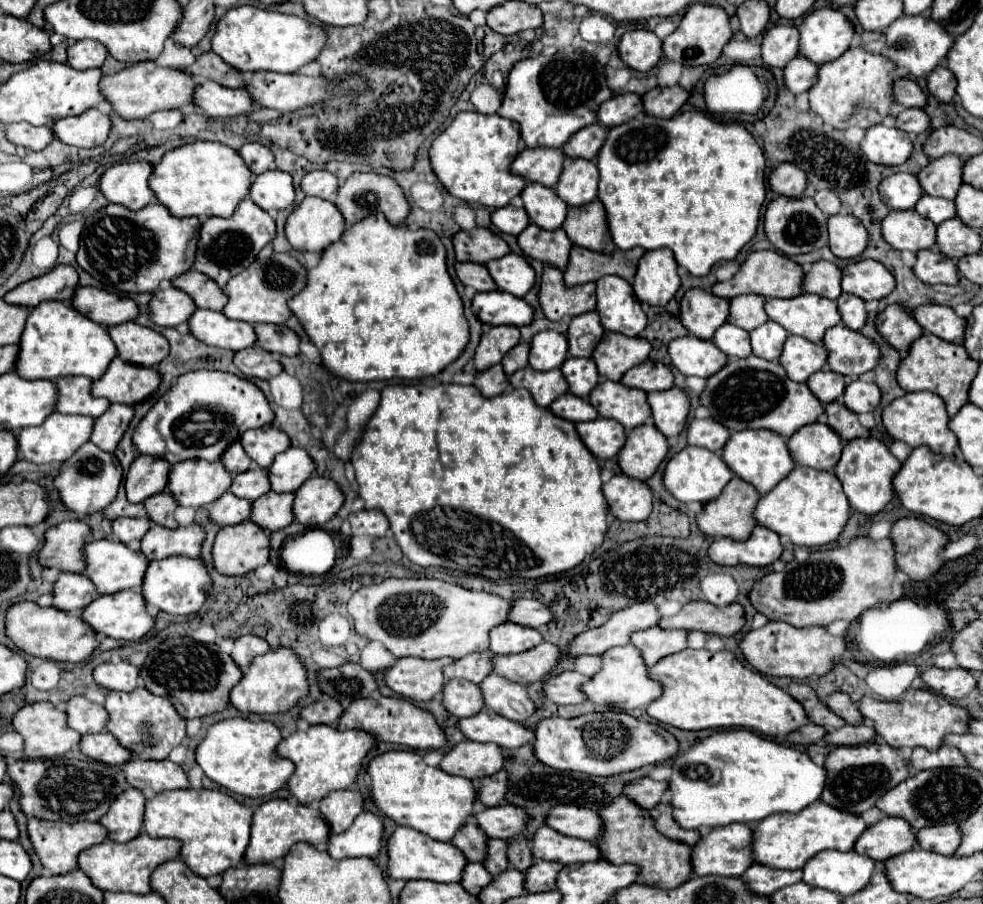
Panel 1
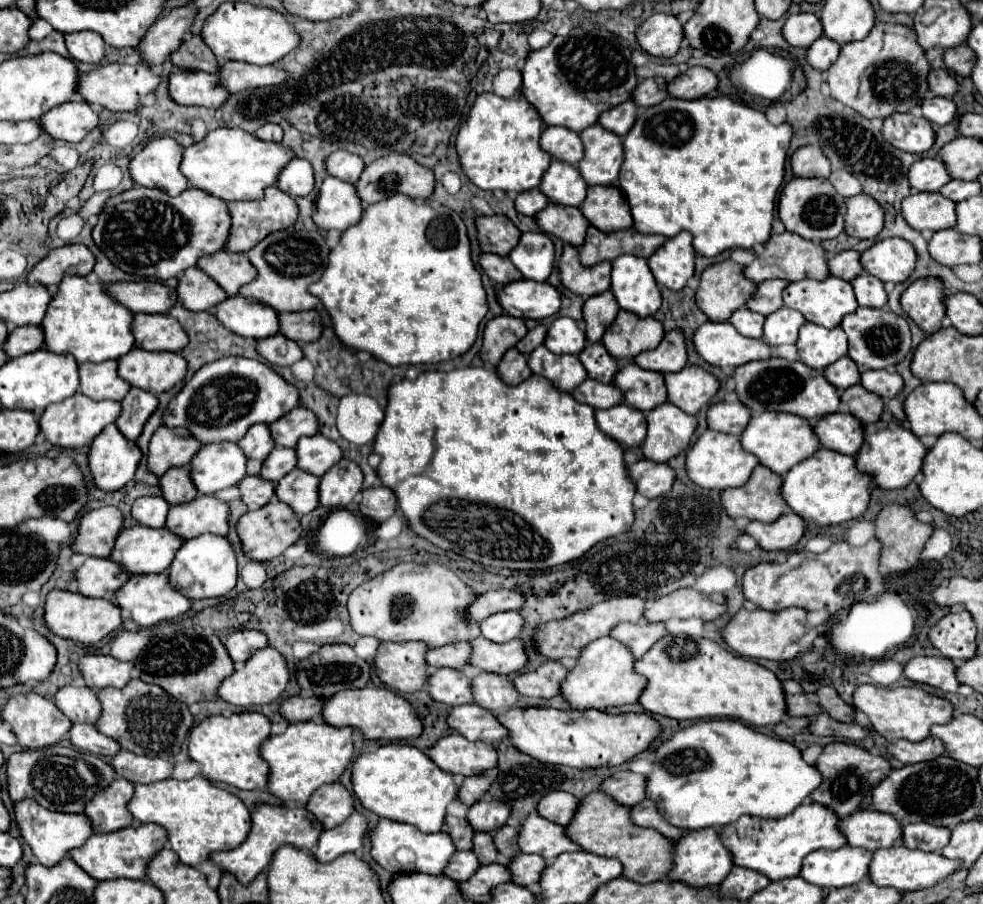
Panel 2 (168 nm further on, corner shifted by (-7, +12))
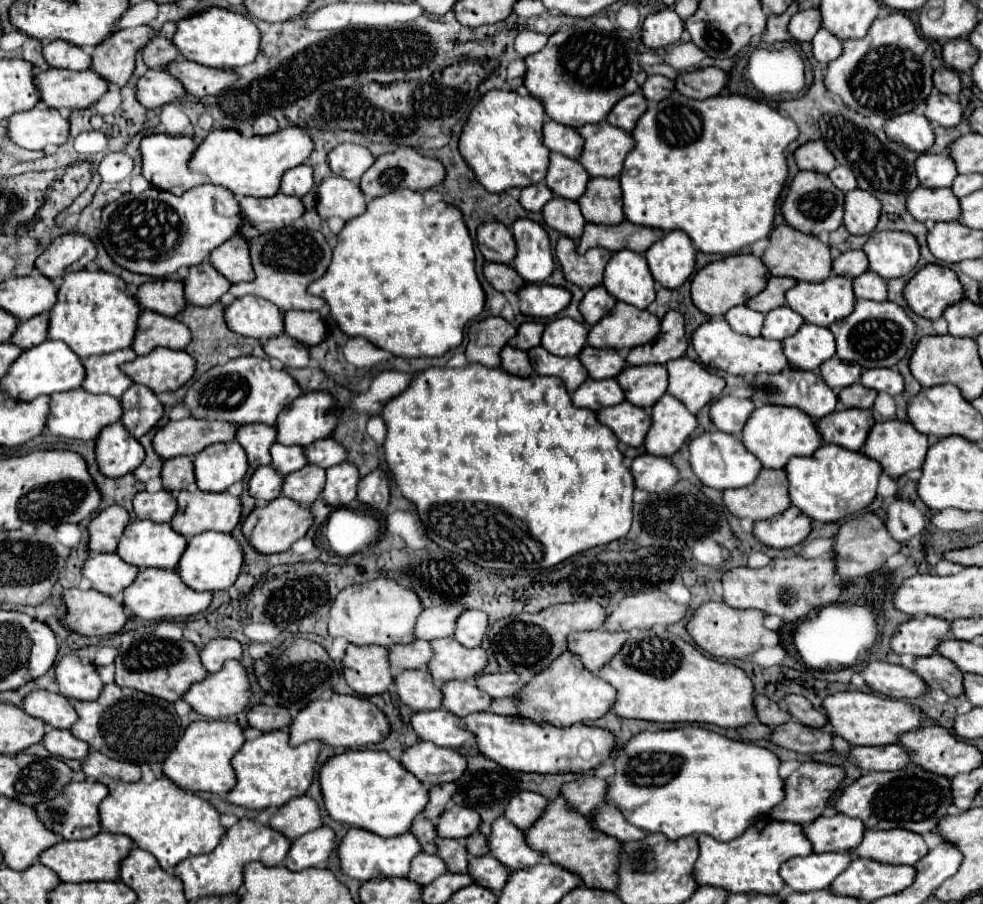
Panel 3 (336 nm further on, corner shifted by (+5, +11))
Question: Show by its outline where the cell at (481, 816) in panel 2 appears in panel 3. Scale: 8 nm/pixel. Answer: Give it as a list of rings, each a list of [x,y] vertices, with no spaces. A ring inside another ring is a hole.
[[[454,804],[454,806],[448,806],[446,812],[442,812],[440,818],[436,820],[436,834],[440,838],[462,840],[472,832],[476,832],[478,824],[480,824],[480,816],[476,812]]]

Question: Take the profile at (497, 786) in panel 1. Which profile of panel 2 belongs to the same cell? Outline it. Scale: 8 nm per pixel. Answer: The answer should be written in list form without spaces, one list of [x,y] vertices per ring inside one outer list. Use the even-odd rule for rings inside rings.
[[[494,767],[494,769],[480,773],[480,775],[466,777],[460,785],[460,801],[466,805],[474,805],[476,801],[480,801],[488,793],[492,783],[496,781],[496,775],[498,775],[498,771]]]

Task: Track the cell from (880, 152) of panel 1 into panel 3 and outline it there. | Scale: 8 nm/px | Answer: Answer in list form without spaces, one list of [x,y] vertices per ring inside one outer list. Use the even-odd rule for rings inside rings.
[[[906,112],[892,118],[886,124],[886,134],[898,144],[904,144],[906,148],[912,148],[920,154],[928,152],[928,148],[934,144],[932,122],[924,114],[916,112]]]

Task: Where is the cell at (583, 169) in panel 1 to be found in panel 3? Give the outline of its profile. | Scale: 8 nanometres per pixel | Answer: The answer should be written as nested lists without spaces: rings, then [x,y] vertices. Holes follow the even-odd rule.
[[[602,120],[600,124],[588,124],[580,128],[584,138],[584,152],[580,164],[590,176],[618,176],[624,168],[624,158],[634,148],[632,134],[624,132]]]

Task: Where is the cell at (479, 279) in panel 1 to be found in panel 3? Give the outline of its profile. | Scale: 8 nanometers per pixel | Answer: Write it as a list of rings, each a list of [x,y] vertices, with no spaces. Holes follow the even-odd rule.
[[[486,262],[484,276],[498,292],[518,292],[524,286],[524,280],[520,278],[520,274],[512,266],[506,266],[506,264]]]

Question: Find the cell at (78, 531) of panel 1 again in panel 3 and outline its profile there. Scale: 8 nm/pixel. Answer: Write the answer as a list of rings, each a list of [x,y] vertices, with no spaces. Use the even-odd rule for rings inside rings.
[[[108,506],[96,518],[92,518],[90,552],[116,552],[124,528],[130,524],[130,514],[122,506]]]

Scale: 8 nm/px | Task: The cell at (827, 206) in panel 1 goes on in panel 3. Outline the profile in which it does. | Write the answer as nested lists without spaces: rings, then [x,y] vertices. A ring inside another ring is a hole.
[[[836,166],[830,174],[830,180],[842,190],[842,192],[850,192],[850,190],[854,190],[858,184],[856,184],[856,176],[850,172],[850,168],[846,168],[846,166]]]

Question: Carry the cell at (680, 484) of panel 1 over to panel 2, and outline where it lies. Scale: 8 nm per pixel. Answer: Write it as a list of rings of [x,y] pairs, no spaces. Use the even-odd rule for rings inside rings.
[[[704,431],[696,443],[686,451],[686,473],[690,481],[704,489],[728,489],[728,487],[740,487],[748,481],[752,469],[758,465],[758,459],[750,453],[746,453],[740,447],[740,439],[734,435],[724,435],[718,431]]]

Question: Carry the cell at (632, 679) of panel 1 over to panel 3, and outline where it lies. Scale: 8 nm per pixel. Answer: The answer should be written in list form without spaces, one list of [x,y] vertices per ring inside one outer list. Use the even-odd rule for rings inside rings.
[[[564,652],[558,656],[548,668],[544,668],[540,674],[536,674],[526,686],[522,686],[514,700],[518,708],[518,716],[526,718],[536,724],[552,724],[552,726],[572,726],[578,722],[598,720],[612,708],[612,692],[610,684],[604,684],[604,680],[596,680],[596,674],[588,672],[576,656],[570,652]]]

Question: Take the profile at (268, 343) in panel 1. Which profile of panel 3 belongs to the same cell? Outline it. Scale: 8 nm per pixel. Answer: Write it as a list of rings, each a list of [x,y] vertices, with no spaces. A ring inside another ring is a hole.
[[[288,310],[284,314],[284,322],[286,322],[286,334],[300,340],[306,346],[316,346],[322,340],[326,340],[326,324],[320,312]]]

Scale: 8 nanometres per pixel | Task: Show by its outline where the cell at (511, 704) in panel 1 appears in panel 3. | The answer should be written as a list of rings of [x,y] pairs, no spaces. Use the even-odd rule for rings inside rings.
[[[450,680],[442,684],[442,706],[452,712],[454,716],[462,718],[472,712],[484,712],[488,710],[492,698],[476,688],[472,680]]]

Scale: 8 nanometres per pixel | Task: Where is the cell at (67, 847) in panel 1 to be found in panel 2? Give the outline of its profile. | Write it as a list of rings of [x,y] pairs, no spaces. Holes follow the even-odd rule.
[[[24,799],[18,801],[14,807],[14,819],[18,823],[18,829],[22,833],[22,837],[28,841],[28,845],[32,847],[38,863],[52,867],[56,863],[60,863],[64,857],[68,857],[68,853],[80,845],[84,845],[88,841],[88,837],[94,833],[92,829],[92,821],[84,815],[84,813],[60,813],[60,811],[48,811],[44,807],[40,807],[34,799]]]

